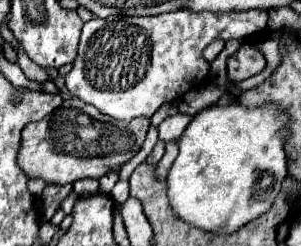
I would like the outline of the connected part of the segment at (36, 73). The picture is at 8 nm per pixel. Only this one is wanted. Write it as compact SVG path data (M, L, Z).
M19 47L19 59L17 59L17 63L19 63L19 67L23 69L23 73L25 73L29 79L39 81L39 83L43 83L43 81L49 79L47 71L43 71L43 67L39 67L37 63L33 63L33 61L25 55L25 51L23 51L21 47Z

